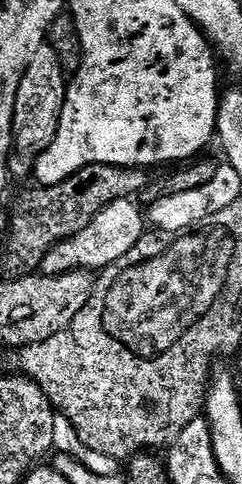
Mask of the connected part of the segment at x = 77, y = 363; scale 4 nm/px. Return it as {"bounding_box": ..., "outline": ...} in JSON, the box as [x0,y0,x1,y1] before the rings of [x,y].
{"bounding_box":[23,297,206,461],"outline":[[[94,297],[70,321],[70,325],[62,333],[50,337],[46,341],[23,348],[25,363],[23,370],[36,384],[45,391],[52,400],[53,407],[62,413],[73,429],[80,435],[84,445],[106,457],[119,461],[127,461],[134,455],[151,452],[152,447],[167,448],[175,443],[176,438],[201,414],[202,404],[206,399],[204,377],[199,372],[182,369],[180,361],[173,359],[168,351],[156,361],[142,362],[134,353],[126,349],[126,343],[118,337],[108,337],[104,331],[96,331],[96,321],[92,317],[94,311]]]}

